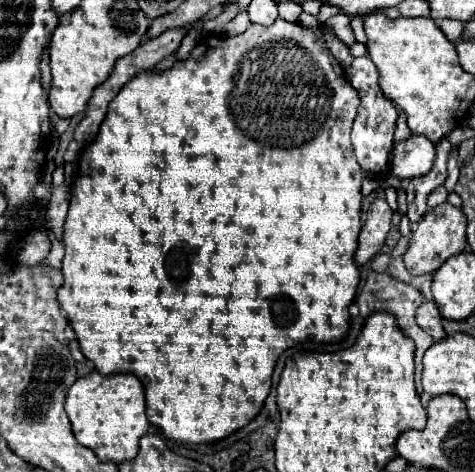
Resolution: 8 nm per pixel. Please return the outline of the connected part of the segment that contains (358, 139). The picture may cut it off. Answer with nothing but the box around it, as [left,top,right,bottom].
[347,56,397,176]

